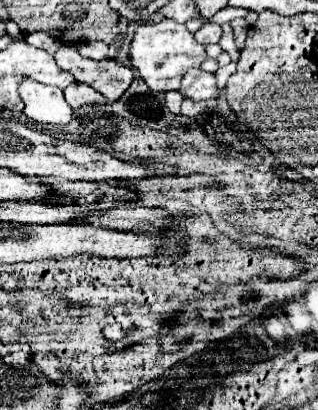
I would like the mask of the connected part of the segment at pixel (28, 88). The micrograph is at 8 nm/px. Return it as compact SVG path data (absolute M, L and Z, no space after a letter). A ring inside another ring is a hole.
M24 80L20 84L20 96L26 104L24 114L34 122L66 126L72 120L72 108L64 100L64 92L60 88Z

